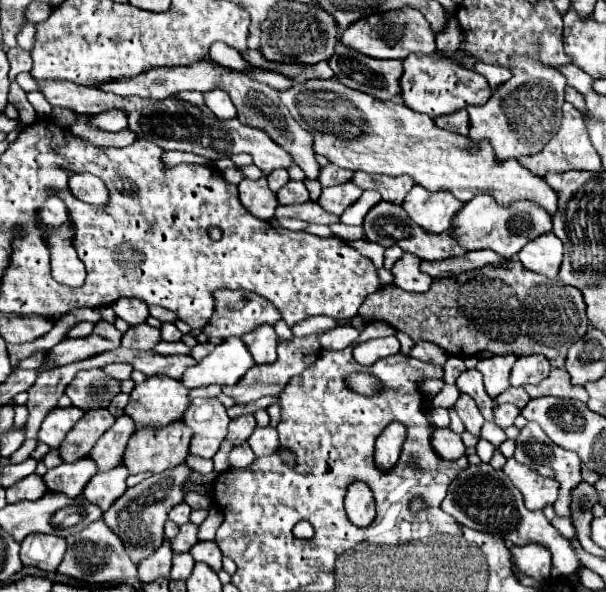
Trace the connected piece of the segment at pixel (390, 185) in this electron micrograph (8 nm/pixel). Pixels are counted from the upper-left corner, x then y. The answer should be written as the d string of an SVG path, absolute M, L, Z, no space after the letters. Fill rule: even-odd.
M355 171L351 181L361 187L361 189L375 189L381 193L383 201L401 205L407 191L415 185L415 181L411 181L411 177L407 175L399 175L399 177L387 177L387 175L379 175L379 177L371 177L369 173L363 171Z

